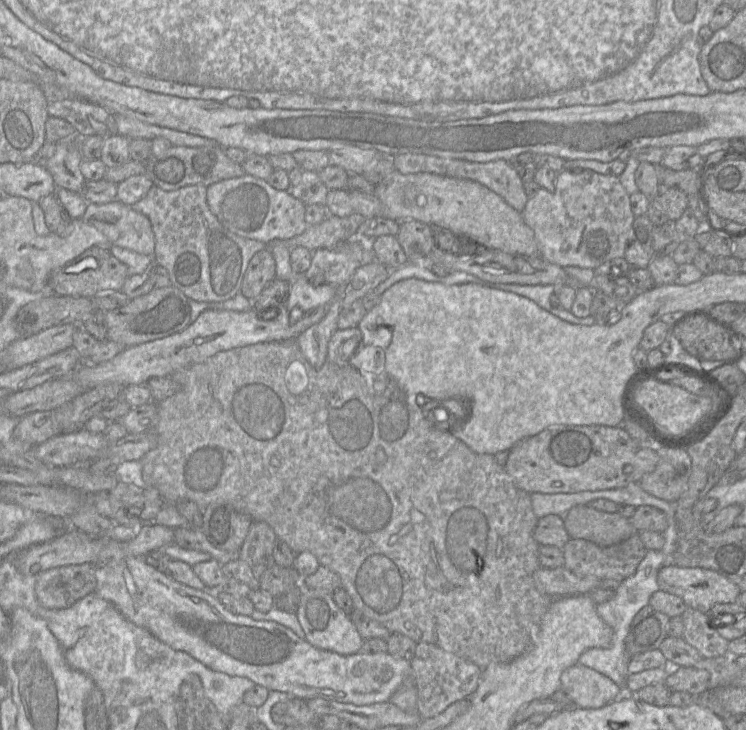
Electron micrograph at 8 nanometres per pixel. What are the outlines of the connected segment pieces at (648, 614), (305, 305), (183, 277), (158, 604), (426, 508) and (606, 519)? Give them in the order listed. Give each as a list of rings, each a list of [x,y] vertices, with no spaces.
[[[650,605],[644,606],[634,617],[624,640],[629,657],[656,650],[664,641],[670,617],[656,611]]]
[[[297,275],[291,281],[289,296],[284,303],[288,311],[298,307],[305,314],[314,311],[318,307],[327,306],[339,295],[342,287],[334,287],[329,284],[314,286],[305,277]]]
[[[190,185],[173,191],[153,186],[147,195],[131,208],[148,217],[151,222],[156,241],[156,265],[167,271],[173,287],[195,301],[219,302],[234,297],[241,289],[249,261],[267,245],[259,240],[241,237],[224,227],[207,204],[207,187],[204,185]]]
[[[125,556],[99,564],[94,592],[113,604],[133,624],[148,630],[174,650],[188,653],[208,668],[231,676],[246,677],[269,691],[285,692],[303,700],[323,698],[357,706],[387,702],[405,679],[412,675],[410,661],[388,652],[341,655],[311,645],[293,630],[275,621],[234,614],[221,604],[214,592],[177,582],[146,562],[144,557]]]
[[[289,339],[285,341],[256,343],[220,351],[208,357],[203,362],[192,364],[172,373],[169,377],[179,383],[181,389],[174,395],[157,402],[158,423],[153,430],[157,435],[157,445],[140,459],[142,467],[142,484],[148,488],[156,489],[162,499],[169,503],[176,504],[180,500],[190,500],[195,502],[201,509],[205,509],[211,505],[227,505],[238,512],[249,515],[253,521],[264,521],[268,523],[273,529],[277,539],[284,541],[295,554],[302,551],[310,551],[318,559],[320,565],[337,573],[341,579],[341,587],[343,587],[351,597],[354,608],[359,609],[367,617],[380,622],[391,633],[401,633],[408,636],[416,643],[427,642],[437,645],[447,652],[474,663],[481,670],[484,670],[491,663],[509,662],[517,658],[531,648],[534,643],[537,627],[542,617],[549,609],[553,600],[557,598],[539,592],[534,585],[533,574],[541,566],[538,559],[539,544],[533,537],[538,518],[532,510],[530,494],[519,489],[513,483],[506,473],[504,466],[497,463],[494,455],[473,452],[463,441],[453,435],[452,427],[451,430],[435,428],[427,419],[429,414],[428,409],[425,408],[424,416],[424,411],[415,402],[414,398],[416,395],[407,395],[387,374],[363,372],[354,368],[350,364],[350,360],[355,353],[356,352],[340,352],[339,363],[326,360],[321,368],[314,368],[303,356],[296,339]]]
[[[577,505],[572,507],[563,516],[564,527],[572,539],[589,540],[599,546],[609,547],[619,544],[635,533],[635,528],[629,519],[619,513],[608,513],[596,510],[588,505]]]

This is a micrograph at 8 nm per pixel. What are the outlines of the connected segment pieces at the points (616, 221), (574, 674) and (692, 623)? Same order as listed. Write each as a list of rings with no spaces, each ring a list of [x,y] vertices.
[[[563,169],[562,171],[558,172],[555,182],[555,190],[549,191],[541,187],[534,197],[528,199],[525,208],[523,209],[521,214],[525,223],[535,233],[539,249],[539,255],[545,260],[557,264],[563,268],[569,266],[577,266],[581,268],[596,269],[603,263],[608,262],[610,260],[616,258],[624,258],[626,246],[631,236],[633,221],[635,219],[634,213],[632,212],[631,209],[630,195],[626,192],[617,176],[604,175],[592,170],[573,170],[573,169]]]
[[[579,663],[561,674],[561,689],[571,701],[571,707],[583,709],[601,708],[622,695],[622,690],[609,677]]]
[[[687,607],[681,617],[684,623],[683,639],[697,649],[703,658],[727,654],[729,641],[709,624],[707,613]]]

